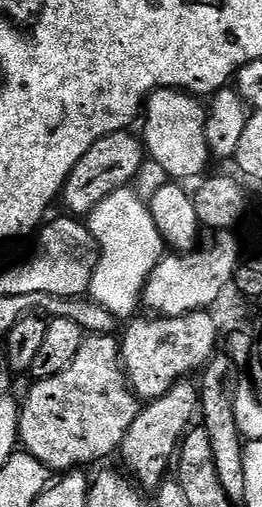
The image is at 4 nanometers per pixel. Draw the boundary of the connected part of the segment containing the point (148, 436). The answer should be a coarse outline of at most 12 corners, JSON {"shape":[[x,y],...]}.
{"shape":[[179,381],[139,410],[120,456],[157,489],[199,414],[199,388]]}

